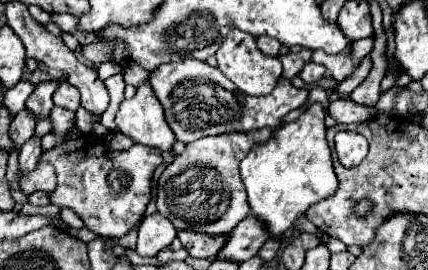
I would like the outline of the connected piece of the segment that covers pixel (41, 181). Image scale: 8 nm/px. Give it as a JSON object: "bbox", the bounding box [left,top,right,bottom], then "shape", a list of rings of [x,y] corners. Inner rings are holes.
{"bbox":[20,164,56,194],"shape":[[[38,164],[34,172],[30,172],[28,176],[22,176],[22,182],[20,182],[22,190],[26,194],[32,194],[36,190],[42,190],[42,192],[52,192],[56,188],[56,174],[54,174],[54,168],[50,164]]]}

